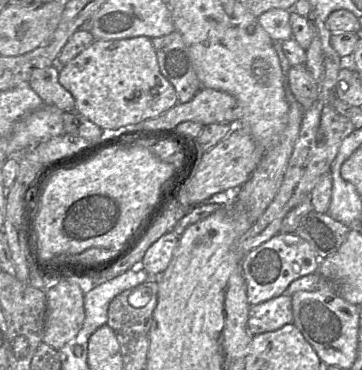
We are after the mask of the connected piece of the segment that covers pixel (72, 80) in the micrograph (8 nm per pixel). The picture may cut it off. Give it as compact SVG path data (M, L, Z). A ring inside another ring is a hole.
M148 37L94 40L64 66L59 66L59 82L75 99L76 112L101 129L118 130L166 112L178 103L175 88L162 75L156 51Z

